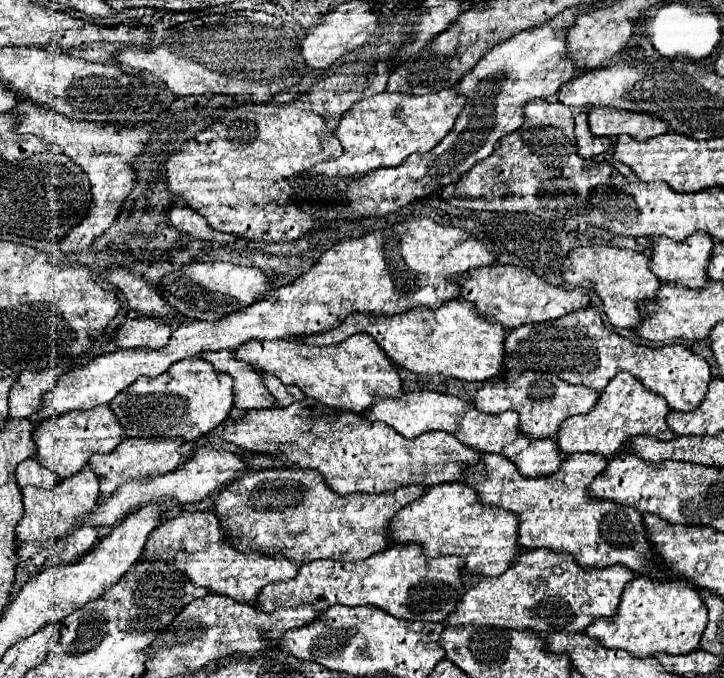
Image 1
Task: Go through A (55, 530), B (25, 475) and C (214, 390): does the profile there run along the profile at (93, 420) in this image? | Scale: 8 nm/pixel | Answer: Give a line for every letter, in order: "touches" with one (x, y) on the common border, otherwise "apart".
A: touches (74, 473)
B: touches (47, 467)
C: touches (117, 419)

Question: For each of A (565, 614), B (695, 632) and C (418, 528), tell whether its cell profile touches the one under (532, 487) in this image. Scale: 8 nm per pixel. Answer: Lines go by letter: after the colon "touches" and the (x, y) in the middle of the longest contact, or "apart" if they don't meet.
A: touches (578, 562)
B: touches (656, 581)
C: touches (497, 506)

